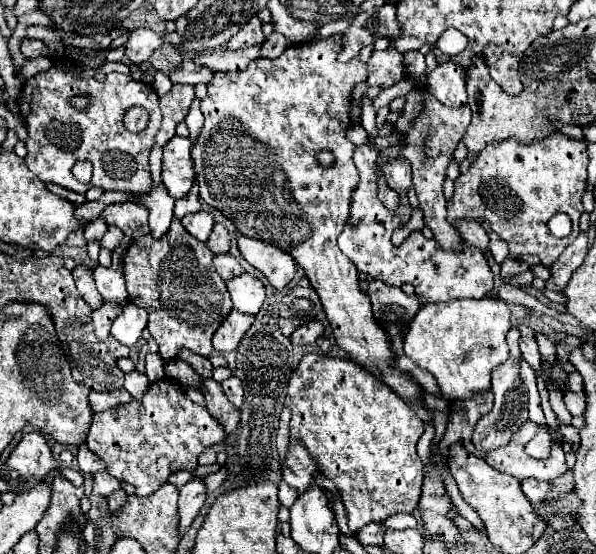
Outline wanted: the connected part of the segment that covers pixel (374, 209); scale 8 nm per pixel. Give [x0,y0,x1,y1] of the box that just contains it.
[338,137,494,306]

